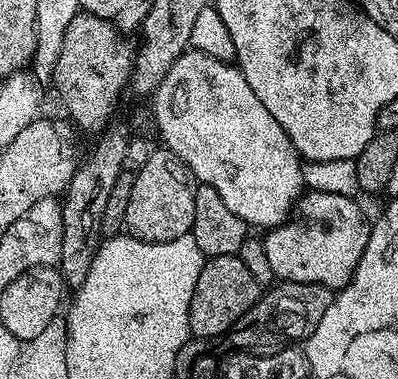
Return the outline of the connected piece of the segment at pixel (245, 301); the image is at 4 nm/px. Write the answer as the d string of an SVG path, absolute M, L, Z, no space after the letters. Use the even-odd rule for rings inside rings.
M235 254L218 256L205 261L202 272L198 272L198 284L194 284L194 296L190 296L190 316L188 326L195 337L207 340L225 335L232 330L240 317L260 300L262 287L254 276L250 276L250 268L242 264Z

